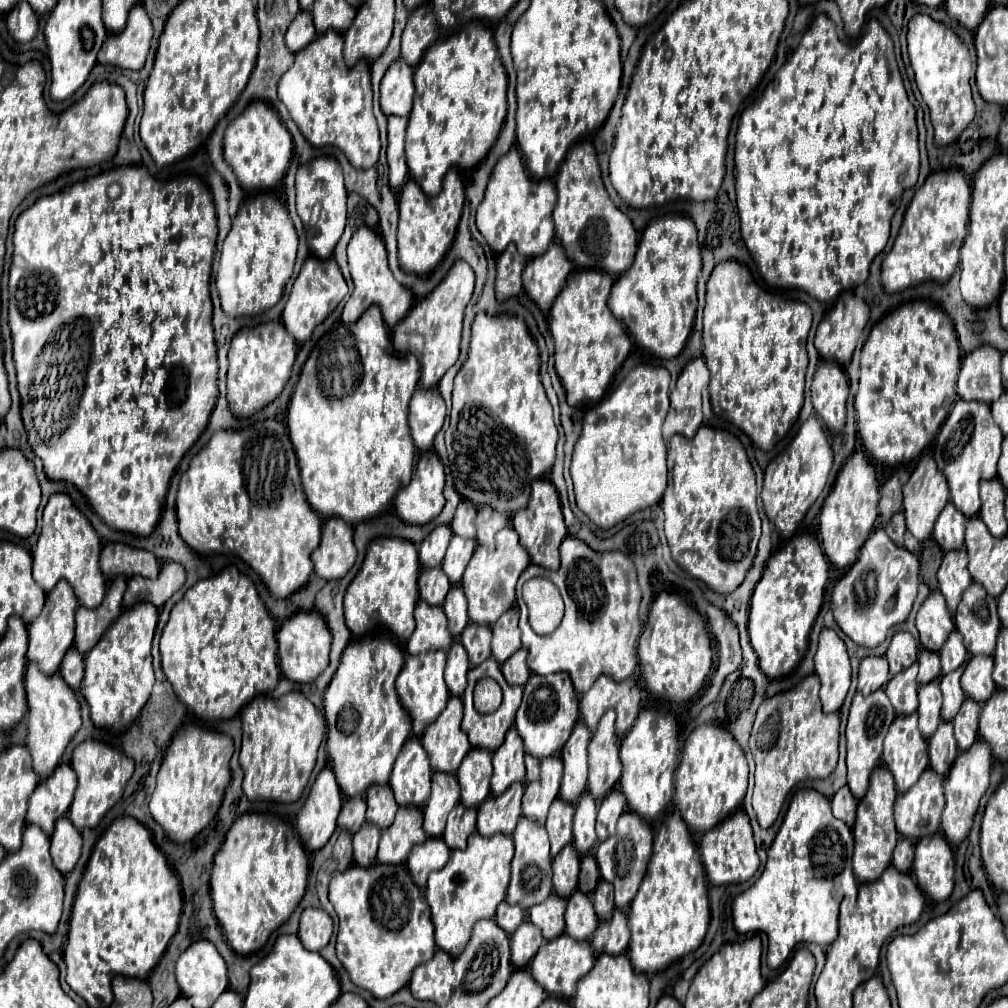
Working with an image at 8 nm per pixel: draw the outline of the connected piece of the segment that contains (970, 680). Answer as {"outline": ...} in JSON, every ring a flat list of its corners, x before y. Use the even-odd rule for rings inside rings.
{"outline":[[973,655,967,665,965,671,961,675,961,687,965,691,967,697,973,697,975,701,987,701,991,697,991,693,997,689,995,681,991,679,991,671,993,671,993,659,987,655]]}

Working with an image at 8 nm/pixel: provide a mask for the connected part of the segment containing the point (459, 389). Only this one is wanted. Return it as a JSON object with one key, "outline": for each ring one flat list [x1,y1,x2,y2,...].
{"outline":[[477,313,471,327,467,361,453,383,453,409,451,423,445,431,445,445,457,493,475,505,491,505,507,515,519,511,529,499,531,483,551,471,555,461,557,427,539,375,539,349,523,317,509,313]]}

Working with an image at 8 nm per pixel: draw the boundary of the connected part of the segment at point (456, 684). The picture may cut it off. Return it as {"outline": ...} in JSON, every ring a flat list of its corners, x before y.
{"outline":[[455,641,447,653,447,667,445,667,445,683,451,695,463,695,467,687,467,671,469,671,467,651,459,641]]}

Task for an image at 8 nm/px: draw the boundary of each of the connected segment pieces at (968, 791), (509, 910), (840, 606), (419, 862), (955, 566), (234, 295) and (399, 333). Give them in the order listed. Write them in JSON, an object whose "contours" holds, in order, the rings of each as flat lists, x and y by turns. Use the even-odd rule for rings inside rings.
{"contours":[[[981,739,975,743,975,747,971,747,971,751,963,751,963,755,957,755,955,763,951,765,951,771,943,781,945,809,941,815,941,831,951,845,959,845,967,837,979,801,989,787,989,773,991,773,991,751,987,751,987,743,983,743]],[[503,901,499,907,497,907,497,915,495,915,495,921,497,925,507,931,509,935,519,927,519,923,525,921,525,915,527,911,523,911,523,907,519,907,519,903,511,905,507,901]],[[875,529,863,543,863,547,859,551,859,559,851,565,851,569,847,569,847,573,833,587,833,593,831,593,833,617,835,617,837,625,841,627,841,631,849,639,853,639,857,645,877,647,879,643,885,641,887,633,895,625,901,625,907,619,907,615,913,607,915,595,917,595,917,585,919,585,919,557,915,553,907,551,905,547,895,545,883,529],[899,555,903,555,903,559,905,559,903,569,899,571,897,577,891,579,889,563],[893,595,897,595,895,609,891,613,885,613,885,603]],[[429,837,427,843,419,843,419,847,413,847,407,859,407,869,411,871,415,885,423,889,429,873,443,869,449,855,451,851,443,843,443,839,435,839,435,837]],[[953,549,953,551,945,553,941,567,937,571,937,581,939,581,941,593,947,599,949,611,955,613,955,607,961,599,961,593,973,581,967,571,967,551,965,549]],[[257,193,247,197,233,217,231,231,223,243,221,265,217,273,217,291,221,309,229,317,257,315,273,307,287,279,293,273,297,255,297,231,287,207,273,193]],[[455,261,443,281,431,291,431,295,419,299,405,319,393,327,393,345,397,351,411,351,421,361,421,387,437,387,439,379,453,367,459,357,459,341,463,327,463,311,471,299,475,285,475,273,469,263]]]}

